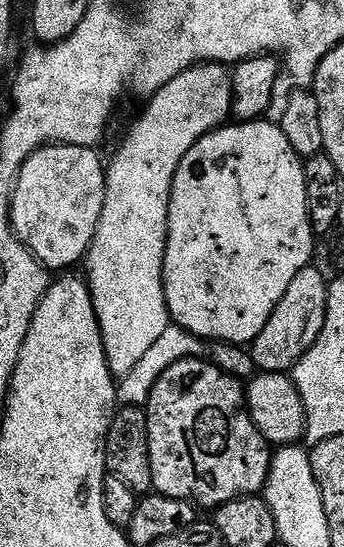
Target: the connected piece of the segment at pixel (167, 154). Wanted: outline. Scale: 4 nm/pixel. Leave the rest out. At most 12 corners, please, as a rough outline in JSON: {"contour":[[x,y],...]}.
{"contour":[[206,62],[144,104],[106,166],[85,280],[111,376],[172,324],[181,159],[231,117]]}

